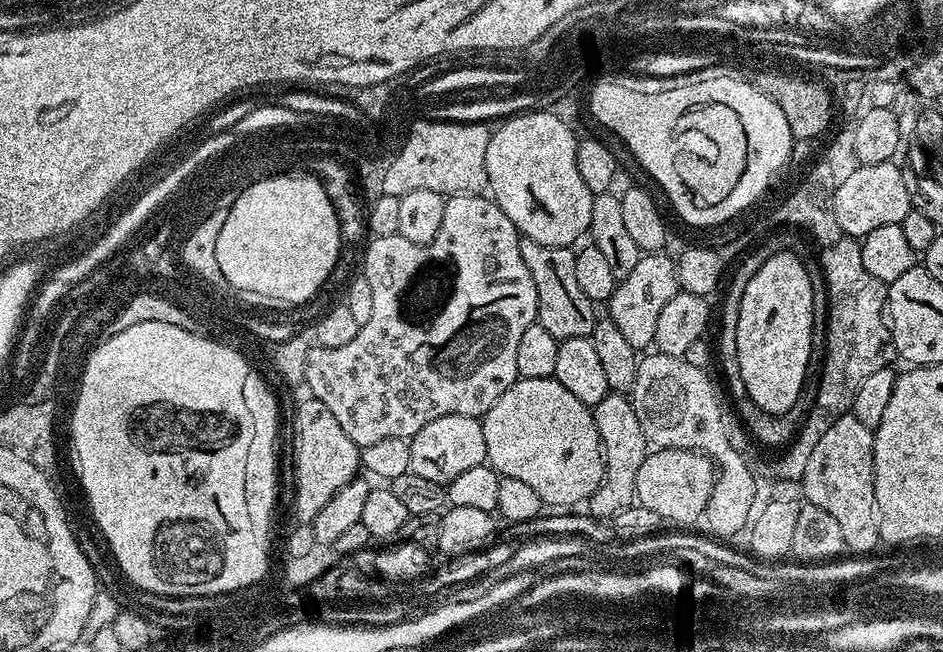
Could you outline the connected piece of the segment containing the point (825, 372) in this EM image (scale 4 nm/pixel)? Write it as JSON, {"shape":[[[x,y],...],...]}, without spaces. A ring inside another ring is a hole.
{"shape":[[[841,235],[819,253],[820,268],[824,271],[828,291],[828,327],[825,352],[820,372],[820,385],[810,400],[810,407],[795,437],[819,442],[838,422],[849,415],[854,394],[869,374],[881,367],[880,355],[886,348],[886,286],[862,266],[860,240]],[[824,368],[824,369],[823,369]]]}

